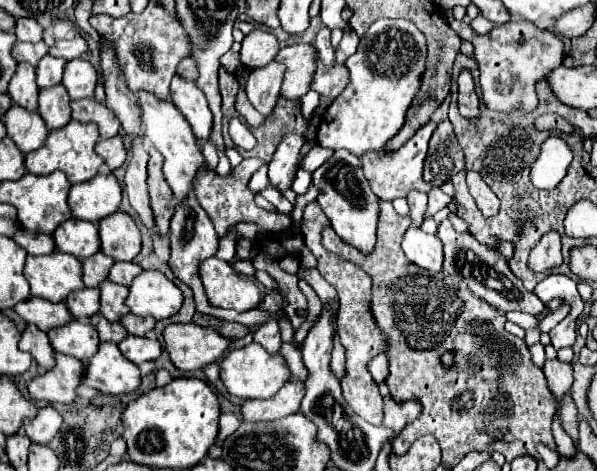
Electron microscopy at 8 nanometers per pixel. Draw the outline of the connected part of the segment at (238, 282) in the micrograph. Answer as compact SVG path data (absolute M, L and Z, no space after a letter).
M209 257L201 263L199 277L213 307L235 309L237 313L243 313L259 307L265 295L265 289L257 283L257 279L233 271L229 263L215 257Z

